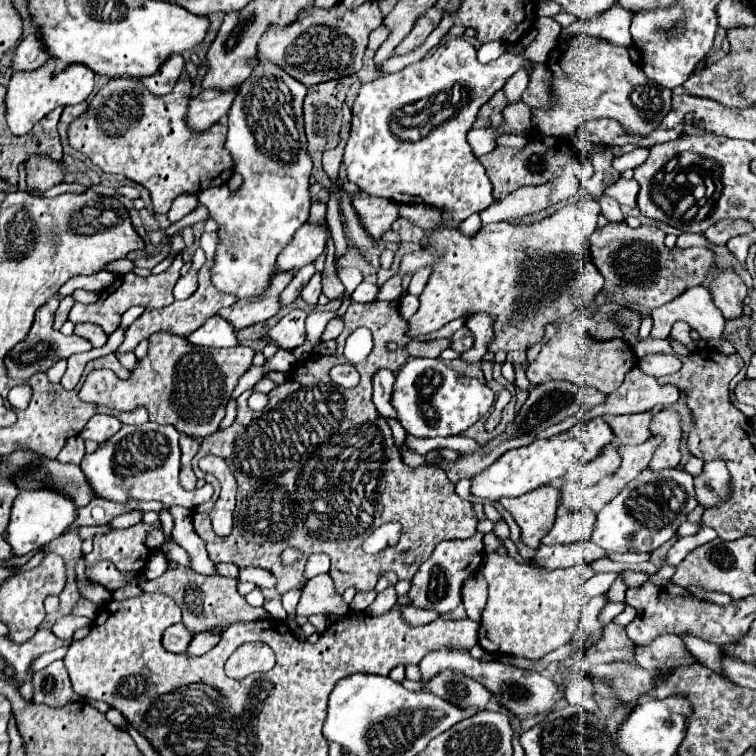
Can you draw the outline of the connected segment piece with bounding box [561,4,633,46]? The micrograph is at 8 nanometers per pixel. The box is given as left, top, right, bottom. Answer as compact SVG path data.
M611 6L603 14L589 18L589 20L577 20L573 26L561 30L561 36L575 36L581 32L587 32L595 38L609 40L609 44L617 46L631 46L631 34L629 34L629 24L631 24L633 12L621 8L621 6Z

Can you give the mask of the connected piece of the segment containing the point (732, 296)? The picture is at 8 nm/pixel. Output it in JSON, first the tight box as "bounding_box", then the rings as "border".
{"bounding_box":[709,268,747,318],"border":[[[733,268],[719,270],[709,282],[709,292],[715,306],[723,312],[725,318],[737,318],[743,314],[741,308],[743,298],[747,296],[747,286]]]}

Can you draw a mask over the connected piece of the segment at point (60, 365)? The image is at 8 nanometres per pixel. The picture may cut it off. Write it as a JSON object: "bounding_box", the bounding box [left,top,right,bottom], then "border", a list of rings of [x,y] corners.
{"bounding_box":[47,360,67,384],"border":[[[63,360],[63,362],[57,362],[49,372],[47,372],[47,380],[51,382],[51,384],[57,384],[57,382],[61,382],[61,376],[65,374],[65,370],[67,370],[67,360]]]}

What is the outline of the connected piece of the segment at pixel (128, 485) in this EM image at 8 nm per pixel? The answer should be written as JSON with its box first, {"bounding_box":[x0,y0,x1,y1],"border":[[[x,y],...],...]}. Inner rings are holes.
{"bounding_box":[81,422,214,510],"border":[[[147,422],[141,426],[123,426],[93,454],[85,454],[81,466],[85,476],[89,476],[93,492],[99,498],[113,502],[154,500],[163,502],[166,509],[179,505],[194,510],[205,498],[212,498],[214,489],[211,484],[206,483],[194,491],[183,490],[179,484],[179,458],[179,432],[173,426],[159,426],[155,422]]]}

